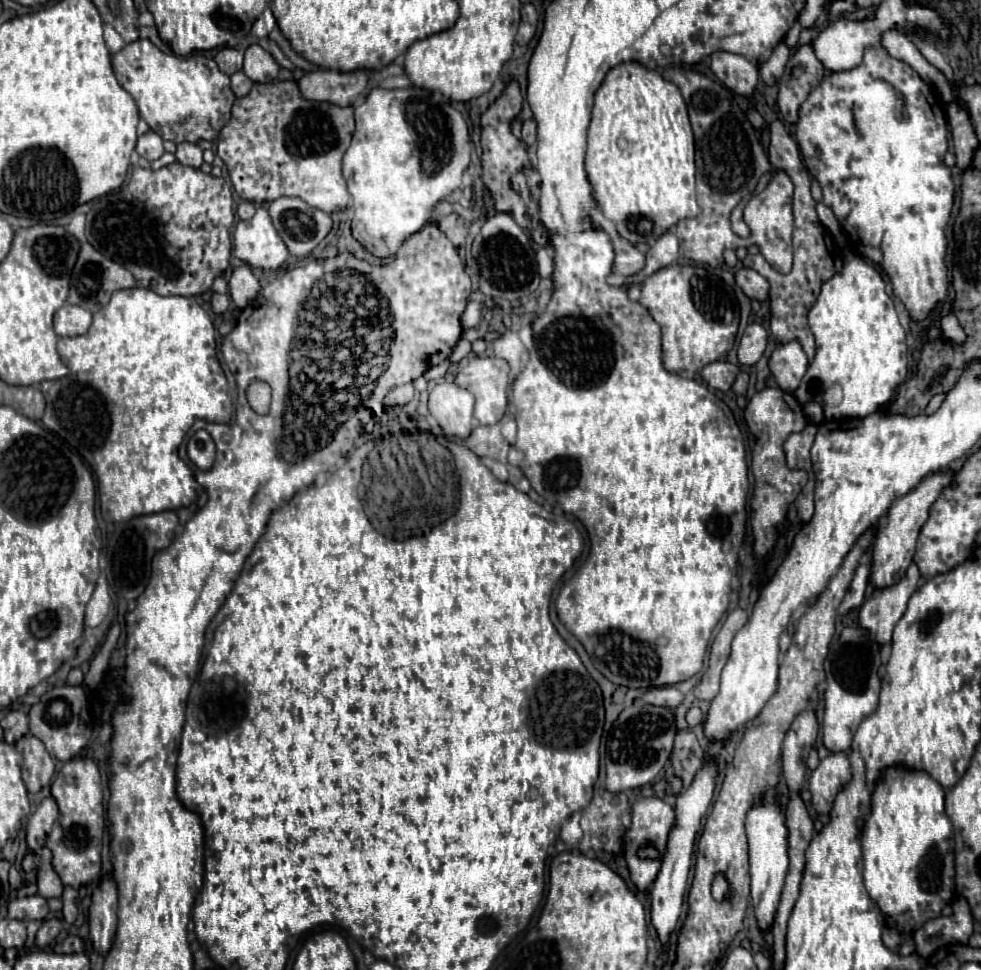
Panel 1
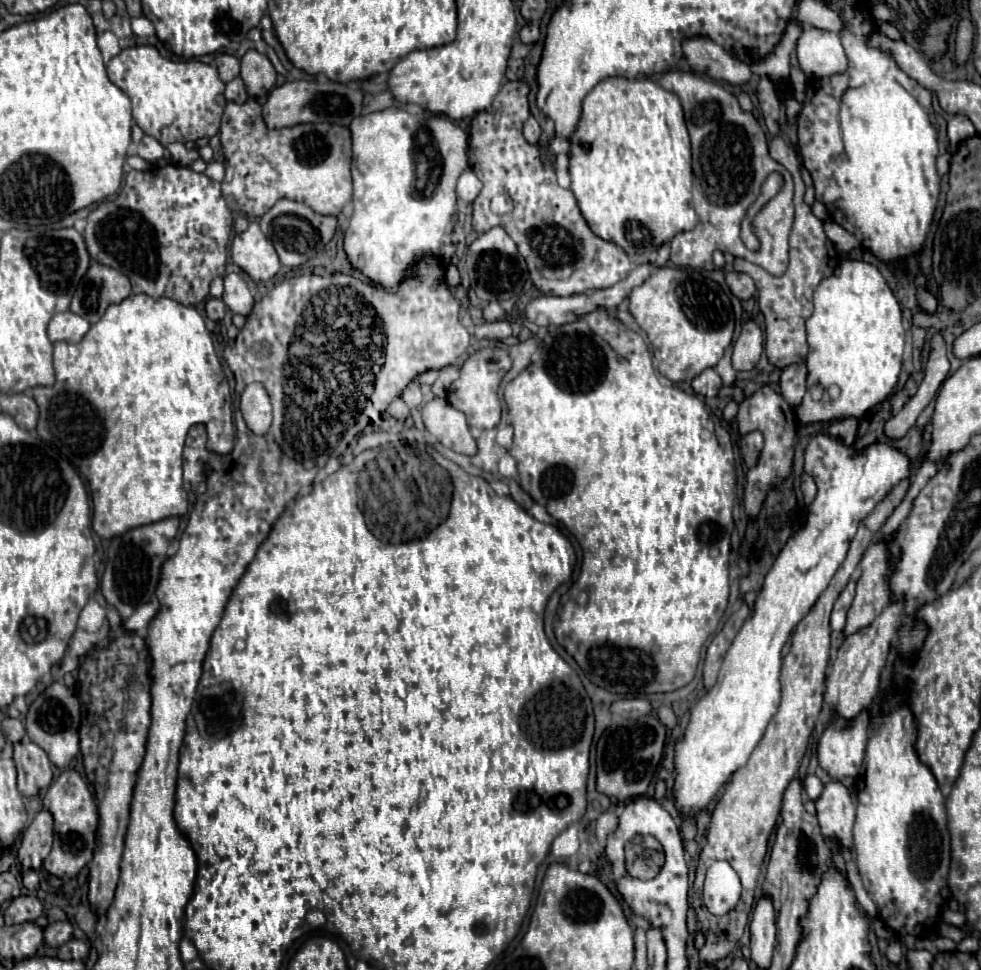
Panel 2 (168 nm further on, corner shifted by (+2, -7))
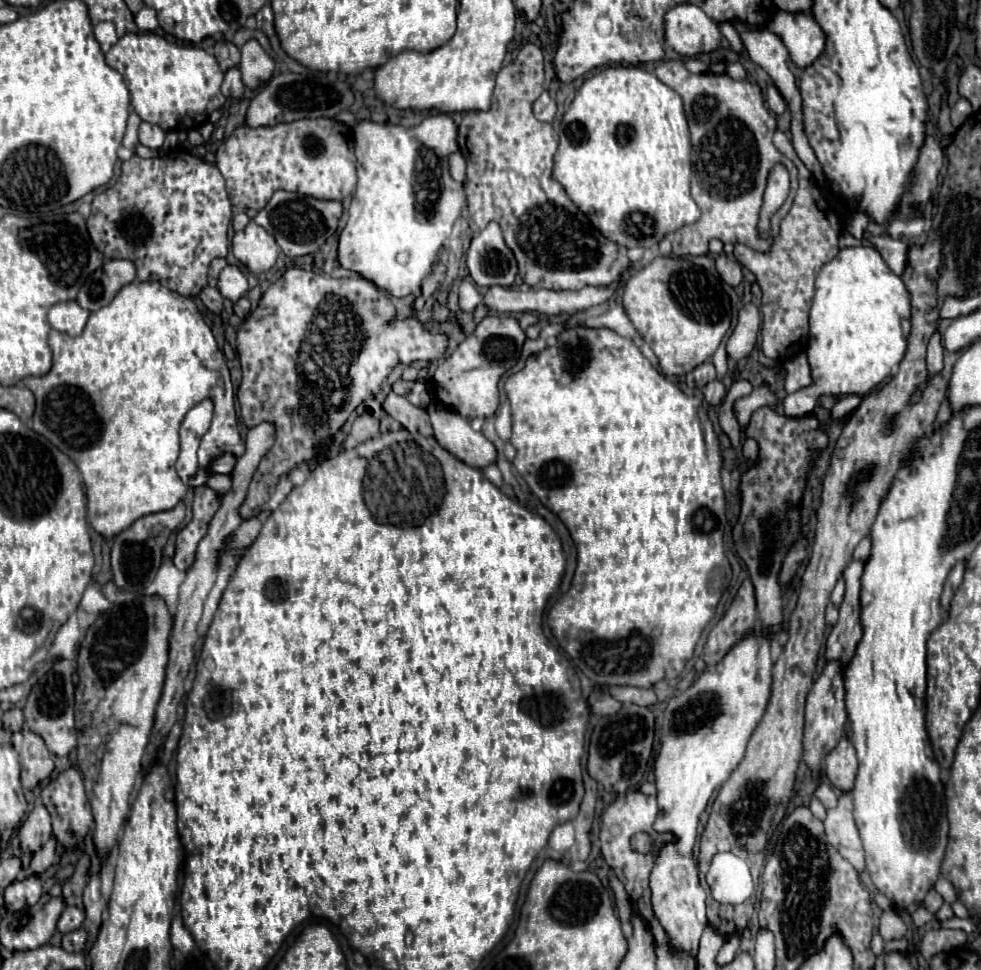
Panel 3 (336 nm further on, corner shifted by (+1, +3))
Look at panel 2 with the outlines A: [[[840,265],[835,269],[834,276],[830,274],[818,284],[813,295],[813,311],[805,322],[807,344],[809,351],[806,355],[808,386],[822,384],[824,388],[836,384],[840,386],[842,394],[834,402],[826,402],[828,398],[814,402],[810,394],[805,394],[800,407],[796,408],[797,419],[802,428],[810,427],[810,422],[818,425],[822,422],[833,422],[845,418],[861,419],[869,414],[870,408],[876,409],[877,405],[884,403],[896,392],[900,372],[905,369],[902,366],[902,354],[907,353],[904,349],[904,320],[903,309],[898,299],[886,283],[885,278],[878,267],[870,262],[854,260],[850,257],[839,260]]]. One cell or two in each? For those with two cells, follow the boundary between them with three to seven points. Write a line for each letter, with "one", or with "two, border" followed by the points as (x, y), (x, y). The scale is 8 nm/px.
A: one

